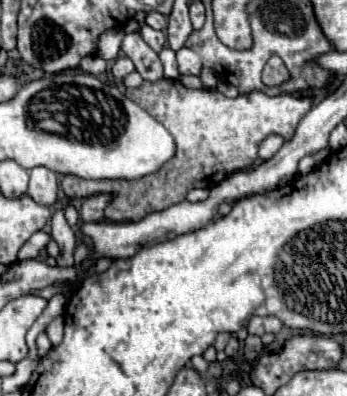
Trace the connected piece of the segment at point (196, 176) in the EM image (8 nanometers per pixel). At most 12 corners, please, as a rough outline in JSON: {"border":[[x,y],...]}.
{"border":[[166,78],[128,88],[176,154],[138,180],[64,176],[68,198],[116,192],[138,222],[254,166],[312,104],[260,90],[226,98]]}

